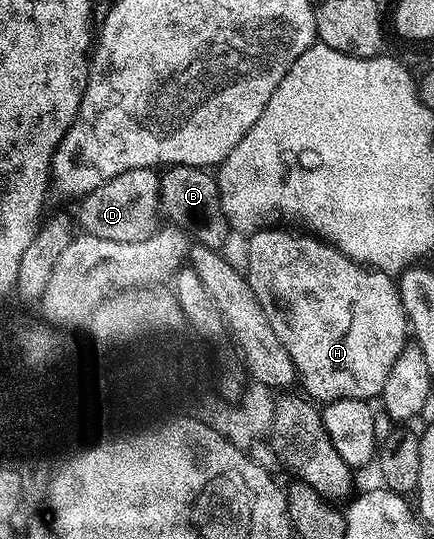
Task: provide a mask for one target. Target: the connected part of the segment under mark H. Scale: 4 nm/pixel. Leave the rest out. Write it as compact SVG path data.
M264 226L259 229L257 232L250 233L249 239L251 240L247 244L247 268L245 267L245 275L247 281L249 282L249 286L253 290L253 294L257 294L257 302L261 302L261 310L265 310L265 318L269 322L269 326L273 326L273 334L277 334L277 338L281 342L281 346L285 348L287 353L289 354L289 358L293 362L293 366L295 367L295 375L297 377L298 383L301 385L303 383L302 391L306 393L308 397L312 401L315 402L330 402L333 400L366 400L368 402L374 401L375 399L382 397L383 387L385 386L385 378L389 378L389 370L393 368L393 362L397 360L399 355L401 354L401 350L405 345L409 343L409 325L407 322L407 312L401 306L401 298L399 297L399 289L397 287L396 281L392 279L388 273L379 271L378 268L368 268L366 264L358 264L355 260L350 260L344 252L341 250L337 250L332 246L332 244L328 244L326 240L320 240L318 236L314 234L308 234L303 230L295 230L299 232L290 232L287 228L271 228L272 226Z

